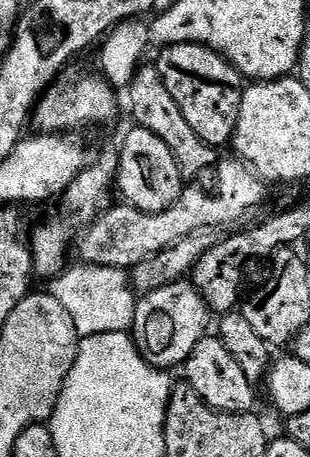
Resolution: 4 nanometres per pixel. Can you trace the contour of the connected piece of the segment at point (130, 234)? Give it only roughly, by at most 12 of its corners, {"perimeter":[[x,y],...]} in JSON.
{"perimeter":[[221,159],[209,192],[107,208],[79,237],[85,265],[131,270],[203,228],[238,223],[269,185]]}

